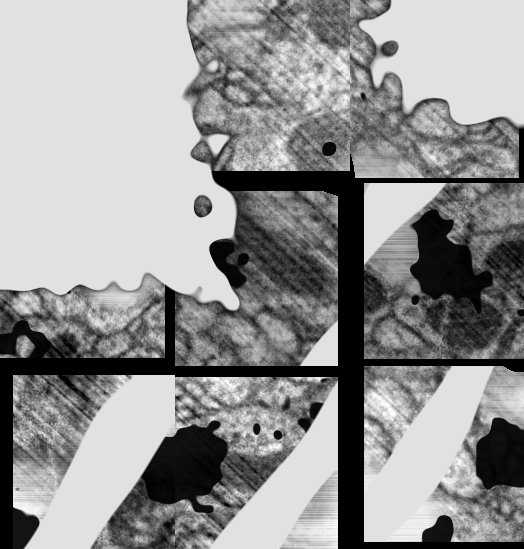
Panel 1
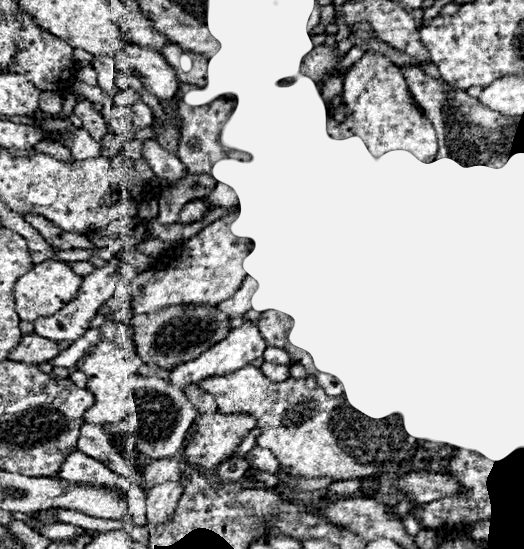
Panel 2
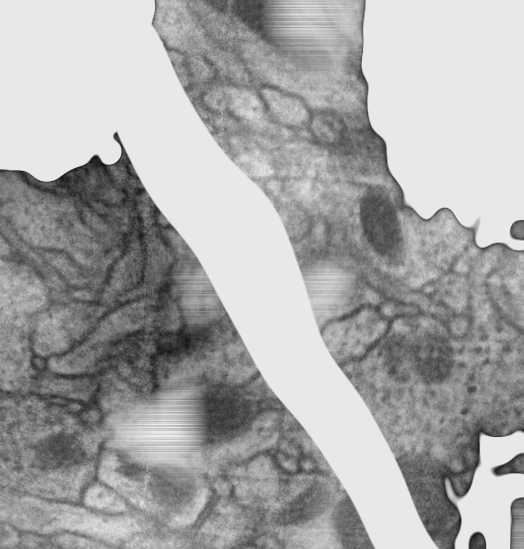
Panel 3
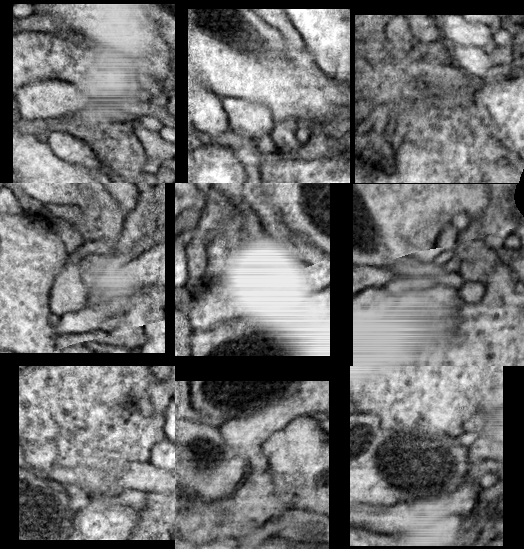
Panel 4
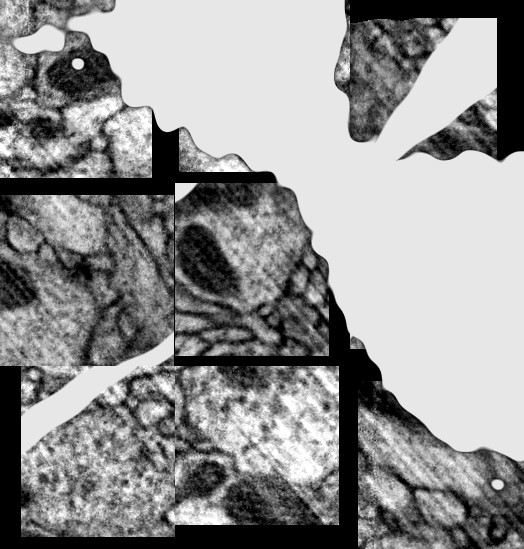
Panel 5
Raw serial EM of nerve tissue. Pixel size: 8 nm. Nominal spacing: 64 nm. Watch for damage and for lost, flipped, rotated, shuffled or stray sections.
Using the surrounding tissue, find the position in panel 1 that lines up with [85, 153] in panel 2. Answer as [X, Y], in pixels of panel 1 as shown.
[504, 170]

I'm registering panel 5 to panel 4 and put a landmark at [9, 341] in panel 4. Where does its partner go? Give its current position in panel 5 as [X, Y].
[67, 367]

